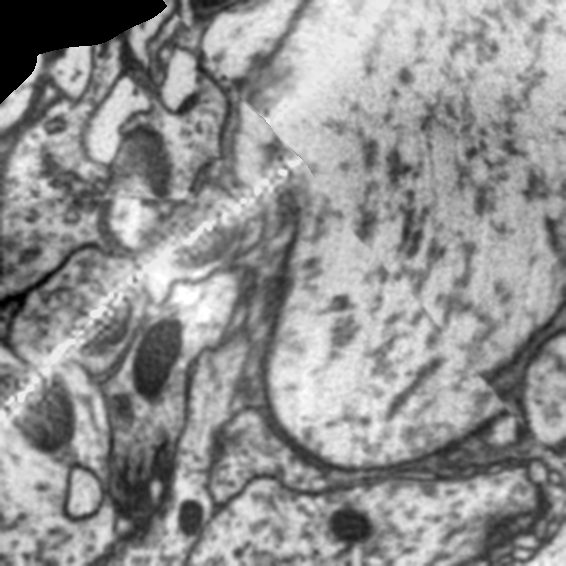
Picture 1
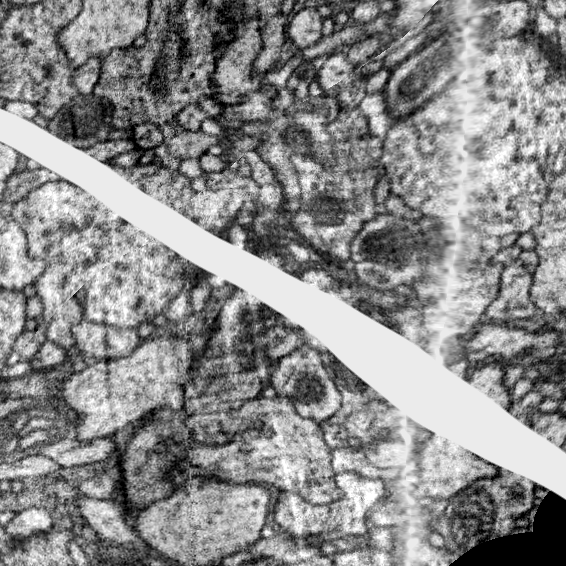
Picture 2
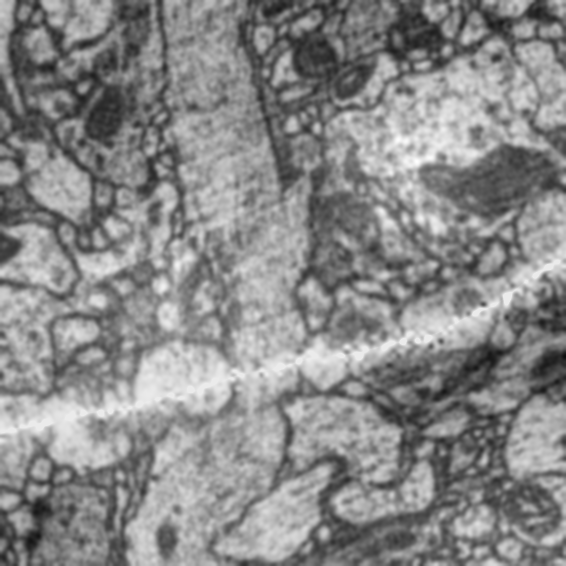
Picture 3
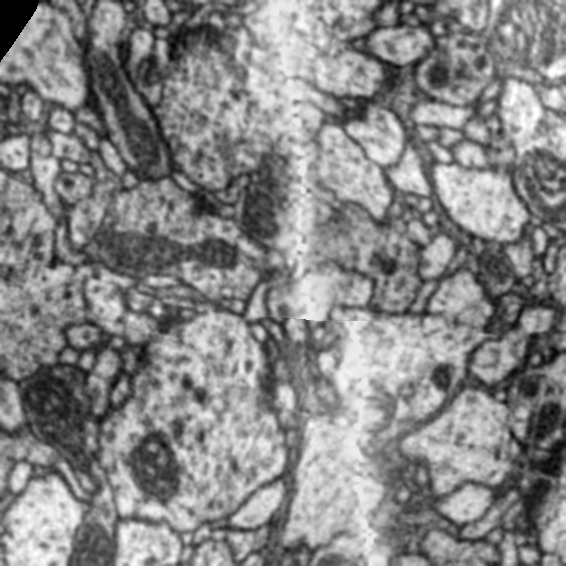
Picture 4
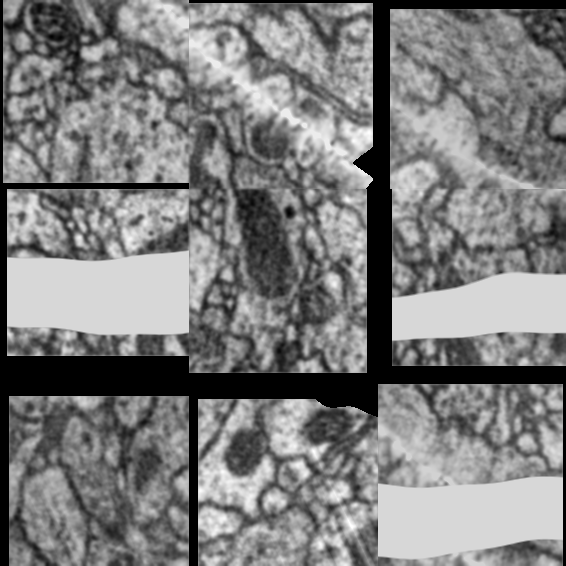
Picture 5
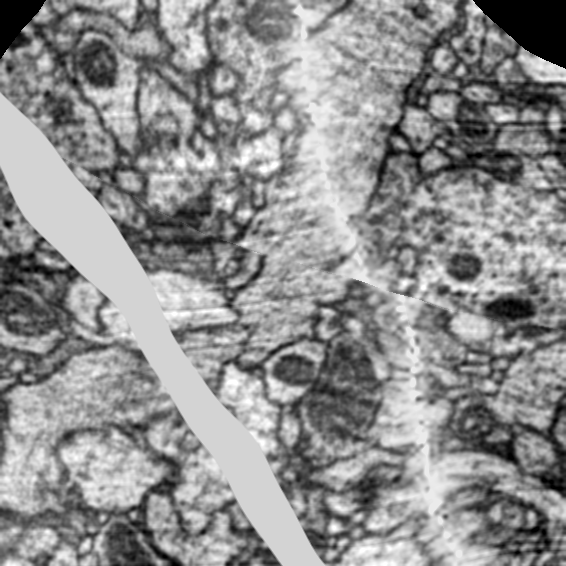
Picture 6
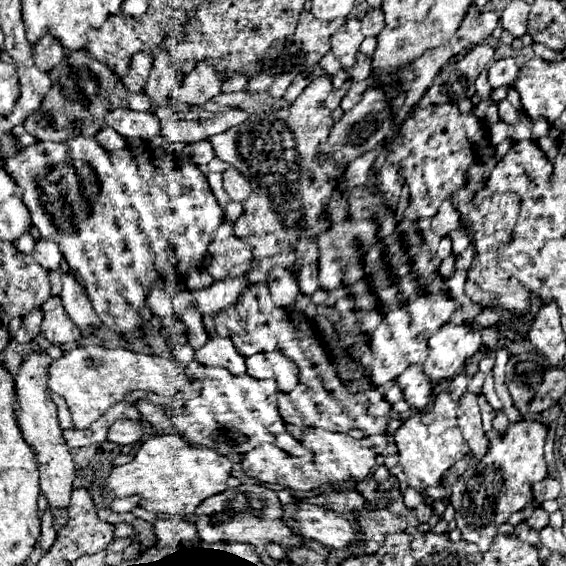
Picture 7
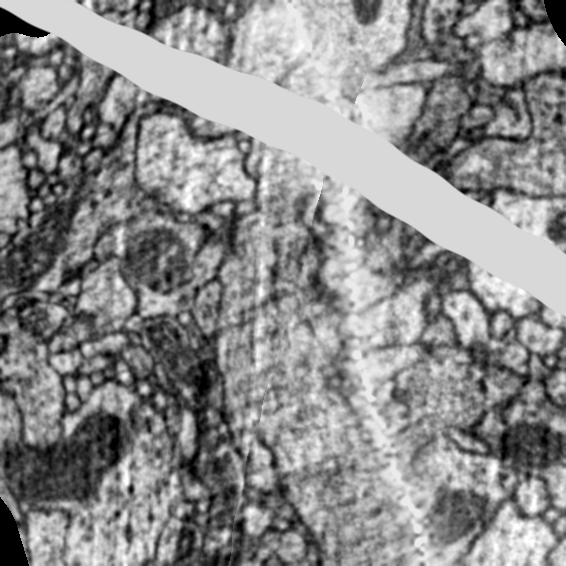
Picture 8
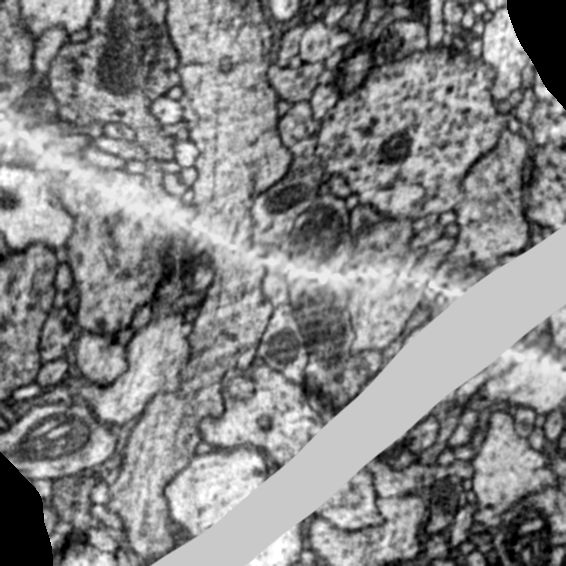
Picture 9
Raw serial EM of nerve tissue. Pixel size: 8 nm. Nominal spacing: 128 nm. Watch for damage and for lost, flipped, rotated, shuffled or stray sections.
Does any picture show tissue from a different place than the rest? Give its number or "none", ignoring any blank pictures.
1

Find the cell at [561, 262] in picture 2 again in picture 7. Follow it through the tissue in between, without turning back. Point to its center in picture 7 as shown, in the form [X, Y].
[496, 205]

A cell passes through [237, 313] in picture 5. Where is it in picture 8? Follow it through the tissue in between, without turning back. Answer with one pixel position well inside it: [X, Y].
[44, 254]

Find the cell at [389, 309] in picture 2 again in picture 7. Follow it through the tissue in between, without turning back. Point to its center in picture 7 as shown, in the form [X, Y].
[329, 400]

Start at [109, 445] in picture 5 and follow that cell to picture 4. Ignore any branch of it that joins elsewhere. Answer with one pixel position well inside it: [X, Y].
[256, 563]

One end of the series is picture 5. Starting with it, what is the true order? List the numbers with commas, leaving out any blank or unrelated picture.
5, 8, 3, 6, 9, 2, 4, 7

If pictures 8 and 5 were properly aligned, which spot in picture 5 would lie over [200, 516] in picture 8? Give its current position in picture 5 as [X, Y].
[212, 95]

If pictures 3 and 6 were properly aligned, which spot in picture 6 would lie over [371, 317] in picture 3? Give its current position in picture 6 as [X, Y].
[374, 371]

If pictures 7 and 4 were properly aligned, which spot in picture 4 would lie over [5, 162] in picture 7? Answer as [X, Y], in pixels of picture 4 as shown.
[110, 529]

